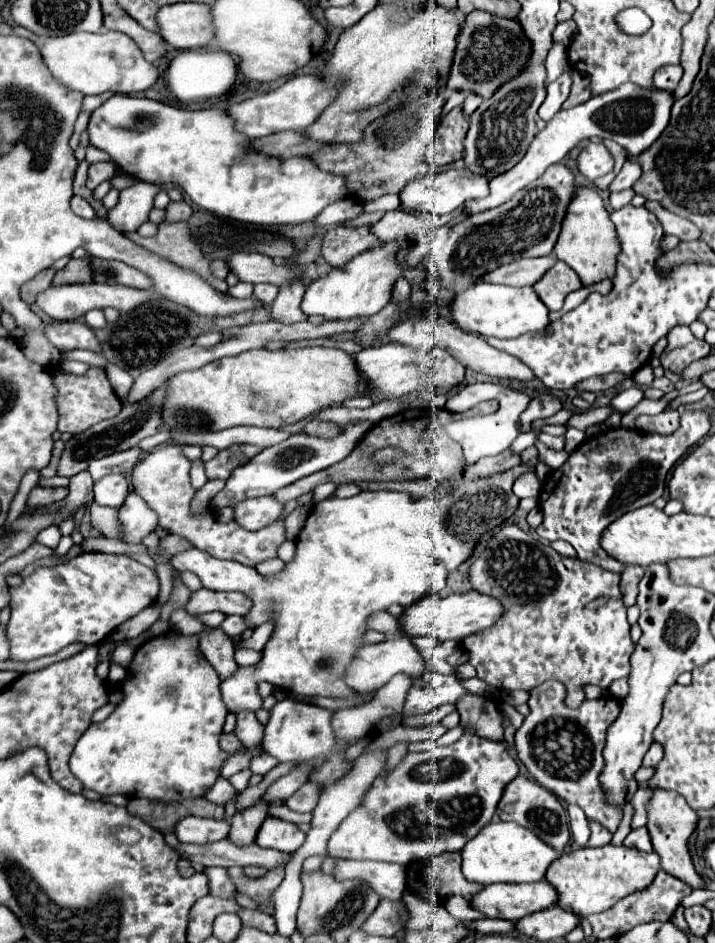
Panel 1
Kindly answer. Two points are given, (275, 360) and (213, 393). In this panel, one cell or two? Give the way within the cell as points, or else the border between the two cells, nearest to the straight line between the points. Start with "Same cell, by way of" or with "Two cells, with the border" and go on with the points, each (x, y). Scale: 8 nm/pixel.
Same cell, by way of (214, 394)

